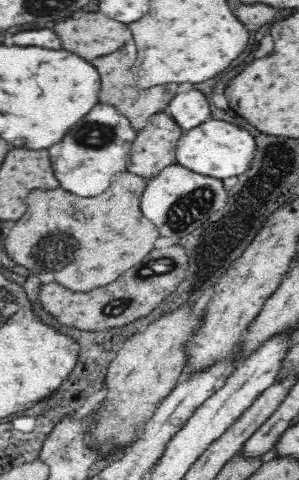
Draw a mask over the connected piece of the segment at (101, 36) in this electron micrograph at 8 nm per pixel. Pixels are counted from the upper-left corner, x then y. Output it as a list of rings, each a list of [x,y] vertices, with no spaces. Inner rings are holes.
[[[100,11],[90,12],[84,18],[70,18],[62,24],[56,24],[54,30],[68,52],[78,54],[86,60],[112,54],[132,40],[126,24],[115,20],[108,22],[108,17]]]

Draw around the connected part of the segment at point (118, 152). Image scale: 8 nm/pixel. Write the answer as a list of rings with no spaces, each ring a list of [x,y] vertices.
[[[99,102],[90,114],[86,114],[86,118],[82,118],[82,122],[78,122],[64,136],[62,142],[54,144],[48,150],[52,168],[56,170],[54,174],[60,180],[64,190],[80,198],[98,196],[108,188],[110,178],[116,172],[126,171],[124,166],[136,137],[137,131],[133,129],[131,122],[125,116],[122,116],[118,110],[114,110],[112,106]]]

